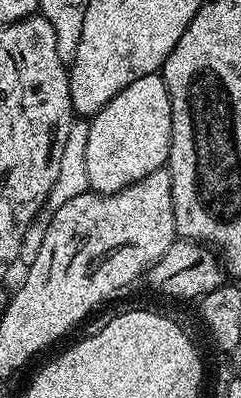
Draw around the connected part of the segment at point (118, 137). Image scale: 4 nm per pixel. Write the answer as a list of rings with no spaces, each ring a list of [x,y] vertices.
[[[148,73],[128,83],[100,112],[93,114],[89,126],[88,183],[93,192],[114,193],[154,169],[163,168],[169,162],[172,143],[172,103],[164,79],[158,73]]]

